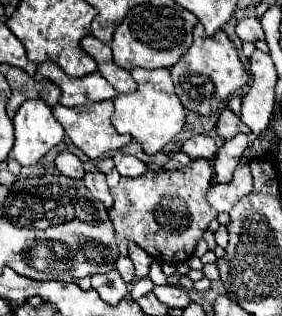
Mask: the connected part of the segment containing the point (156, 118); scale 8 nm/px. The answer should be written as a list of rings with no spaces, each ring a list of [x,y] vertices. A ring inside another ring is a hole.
[[[134,68],[132,78],[138,82],[138,90],[134,94],[118,94],[114,98],[116,110],[112,114],[112,124],[120,134],[130,134],[138,144],[142,144],[146,154],[156,154],[178,136],[186,122],[186,110],[174,94],[170,70]]]

